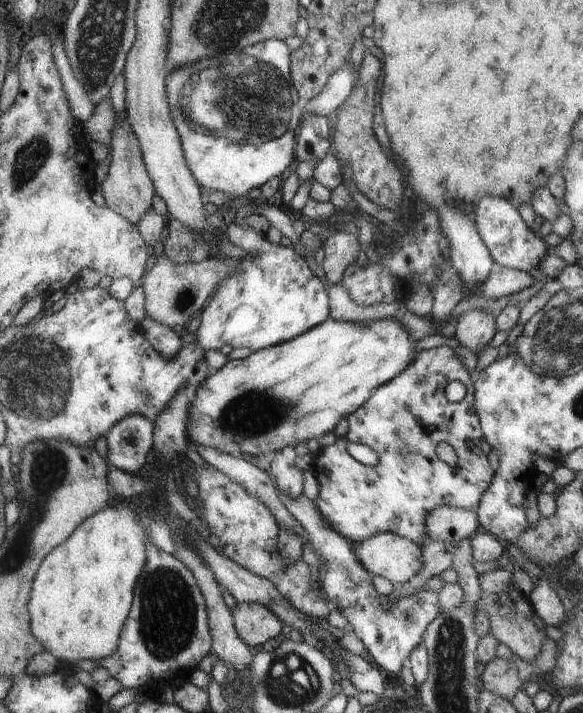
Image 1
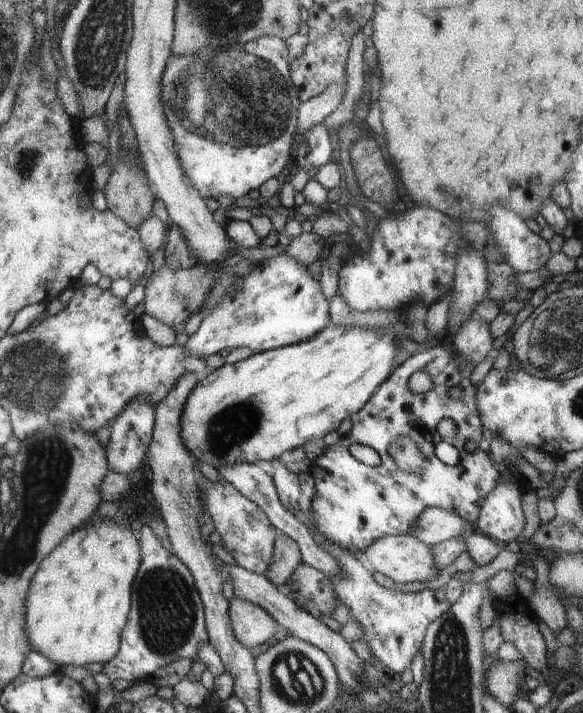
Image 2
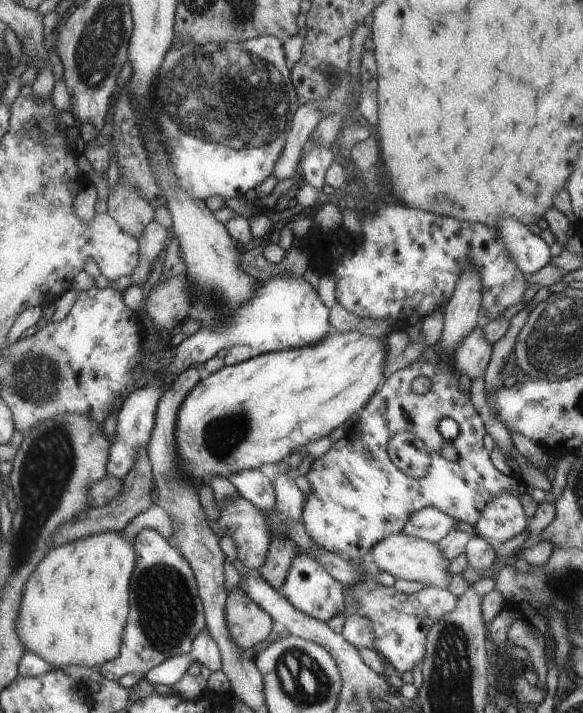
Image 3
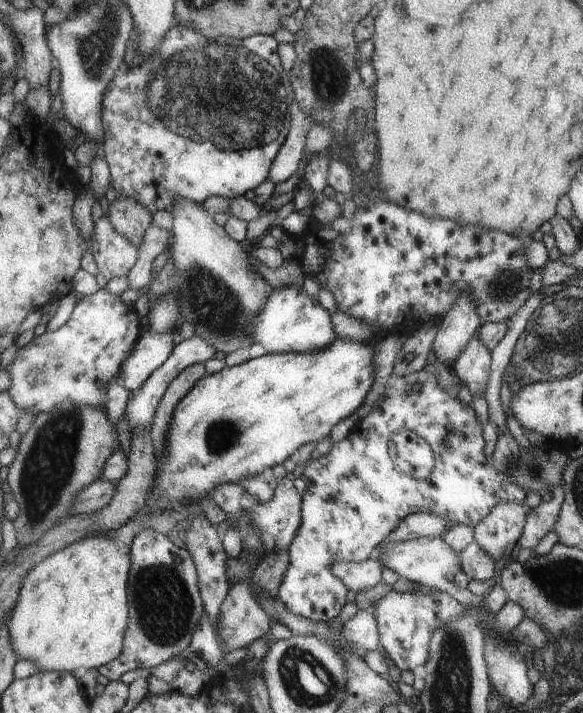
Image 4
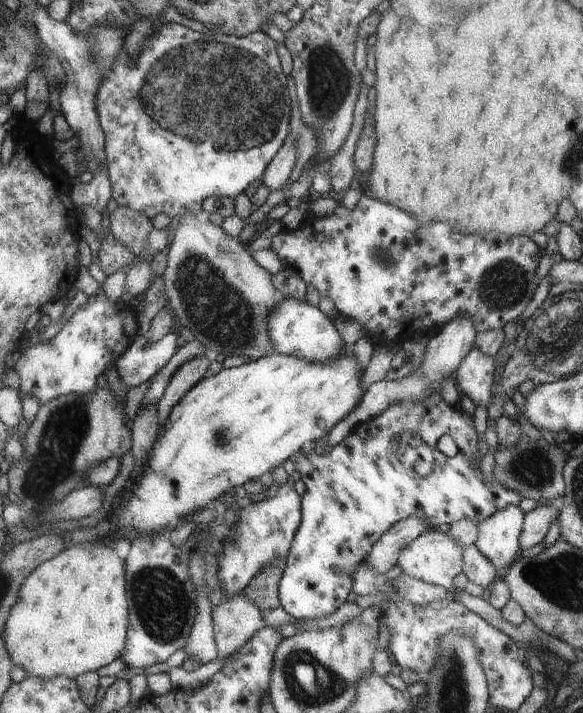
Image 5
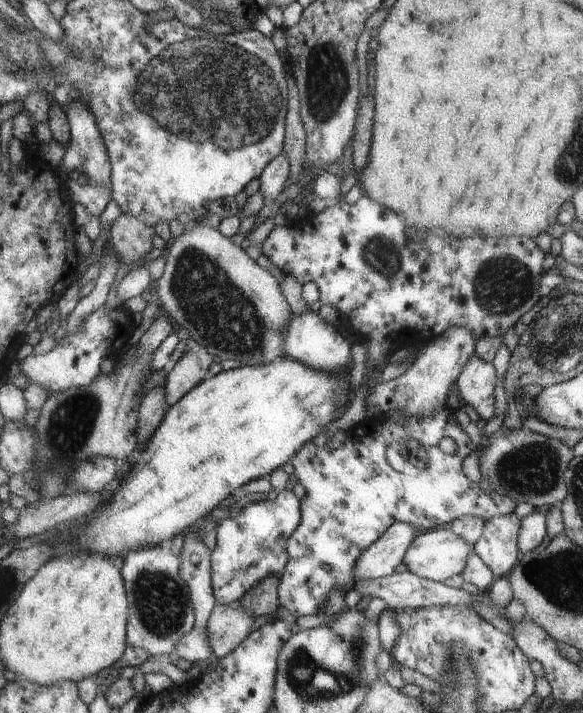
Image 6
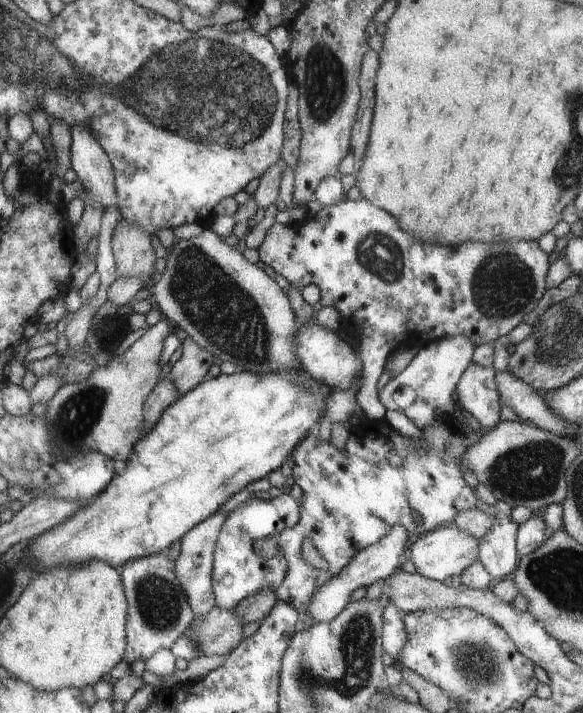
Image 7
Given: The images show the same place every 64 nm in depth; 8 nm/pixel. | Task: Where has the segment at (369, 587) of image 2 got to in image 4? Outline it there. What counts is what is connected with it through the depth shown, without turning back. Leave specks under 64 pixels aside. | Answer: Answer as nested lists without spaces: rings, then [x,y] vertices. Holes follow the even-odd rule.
[[[395,590],[387,592],[383,598],[373,602],[369,610],[375,616],[377,622],[377,634],[379,634],[379,652],[393,660],[393,664],[399,670],[409,670],[421,666],[427,662],[429,656],[429,638],[433,630],[449,622],[451,618],[459,616],[463,612],[463,604],[457,602],[453,596],[439,592],[439,590],[419,590],[415,594],[399,594]]]

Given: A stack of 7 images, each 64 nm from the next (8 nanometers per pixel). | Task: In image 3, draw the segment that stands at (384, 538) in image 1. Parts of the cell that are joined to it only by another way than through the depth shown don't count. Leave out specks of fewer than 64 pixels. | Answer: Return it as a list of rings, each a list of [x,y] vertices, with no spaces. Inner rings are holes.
[[[395,534],[395,536],[387,536],[379,544],[373,544],[369,554],[373,558],[373,564],[377,564],[379,570],[391,574],[395,578],[395,582],[409,580],[409,582],[423,582],[429,588],[443,588],[443,590],[449,588],[451,574],[447,574],[447,570],[445,570],[449,566],[449,560],[445,560],[441,556],[441,548],[433,542],[411,538],[405,534]]]

